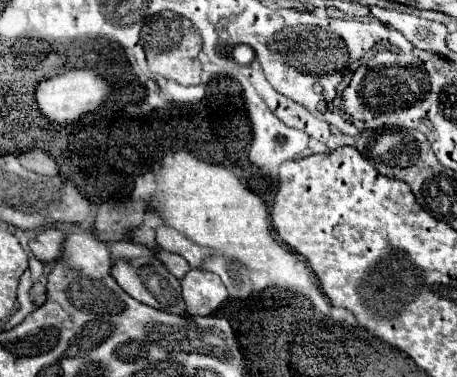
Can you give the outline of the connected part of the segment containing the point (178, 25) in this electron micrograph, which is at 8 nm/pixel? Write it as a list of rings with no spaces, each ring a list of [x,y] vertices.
[[[158,12],[146,20],[140,32],[140,44],[146,52],[148,68],[154,74],[160,74],[164,78],[172,78],[182,86],[200,84],[200,72],[202,64],[198,60],[198,52],[202,50],[202,38],[200,32],[194,28],[194,24],[174,12]]]

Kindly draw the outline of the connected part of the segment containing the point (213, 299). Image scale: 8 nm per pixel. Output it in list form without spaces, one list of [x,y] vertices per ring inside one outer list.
[[[190,270],[182,280],[182,298],[192,316],[210,316],[228,298],[228,290],[218,274]]]

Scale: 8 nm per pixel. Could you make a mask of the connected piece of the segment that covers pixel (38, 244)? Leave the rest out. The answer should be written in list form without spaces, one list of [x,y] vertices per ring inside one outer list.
[[[46,228],[42,230],[34,240],[30,240],[30,250],[40,262],[52,262],[60,256],[64,242],[64,232],[58,228]]]

